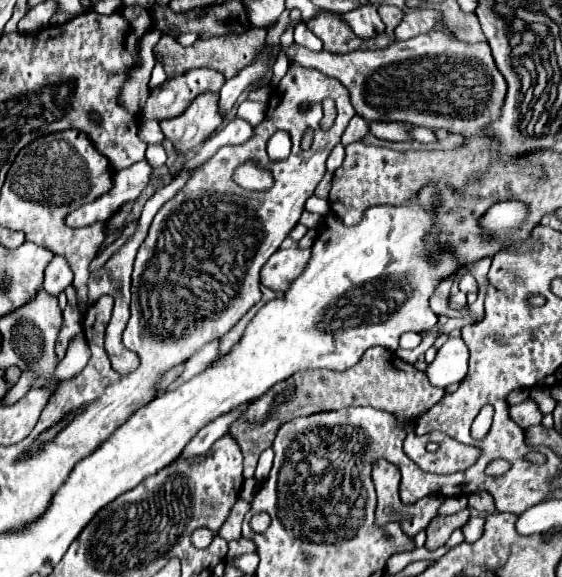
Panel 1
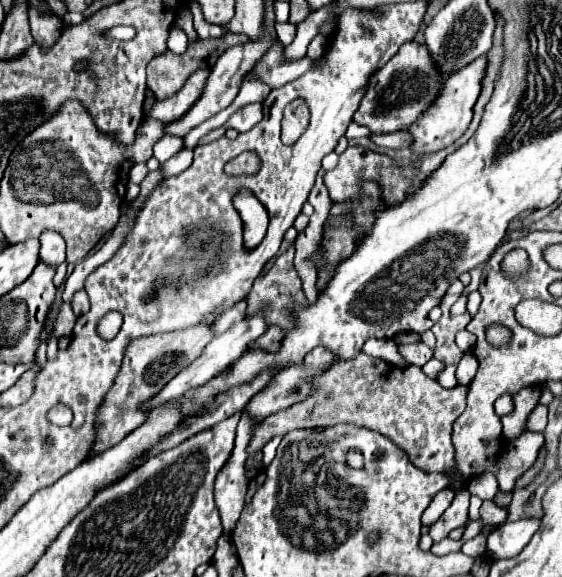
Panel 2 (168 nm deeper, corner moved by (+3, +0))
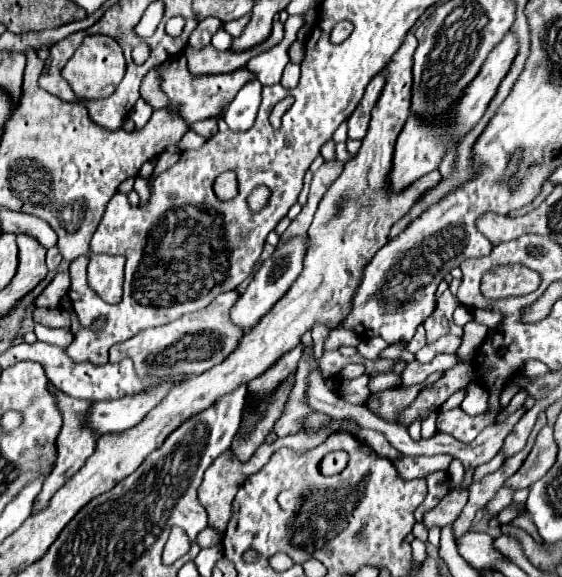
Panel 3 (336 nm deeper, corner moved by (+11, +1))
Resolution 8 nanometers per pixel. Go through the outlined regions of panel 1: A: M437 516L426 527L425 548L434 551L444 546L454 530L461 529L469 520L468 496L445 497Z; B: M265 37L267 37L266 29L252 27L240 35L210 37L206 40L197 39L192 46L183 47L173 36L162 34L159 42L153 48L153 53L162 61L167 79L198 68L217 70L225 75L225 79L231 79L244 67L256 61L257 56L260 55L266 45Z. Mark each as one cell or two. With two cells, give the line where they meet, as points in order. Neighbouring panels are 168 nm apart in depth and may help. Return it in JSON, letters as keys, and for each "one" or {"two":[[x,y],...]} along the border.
{"A":{"two":[[467,509],[463,508],[454,513],[438,515]]},"B":"one"}

